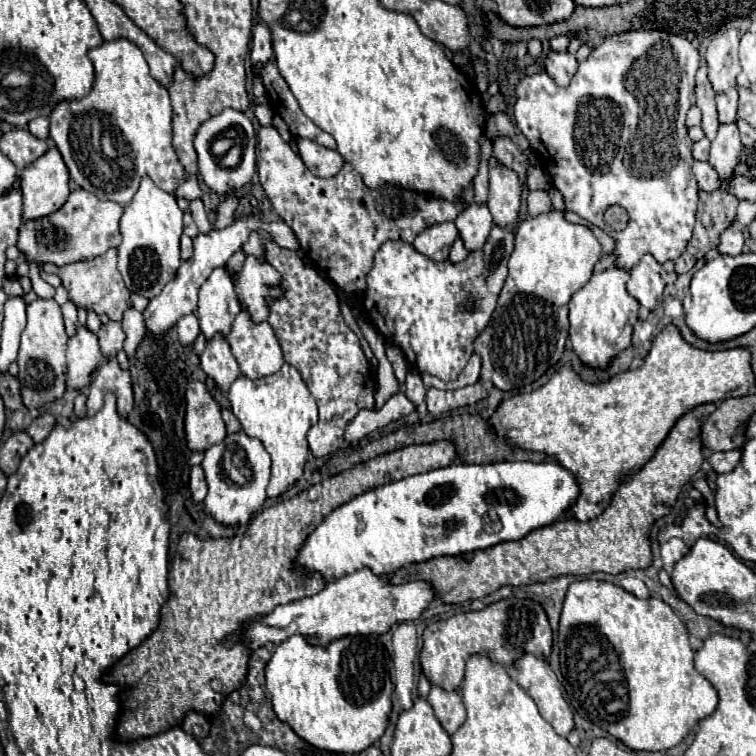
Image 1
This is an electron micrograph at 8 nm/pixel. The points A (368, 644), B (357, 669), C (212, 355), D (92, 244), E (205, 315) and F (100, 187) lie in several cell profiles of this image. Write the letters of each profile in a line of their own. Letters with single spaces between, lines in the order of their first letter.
A B
C
D
E
F

